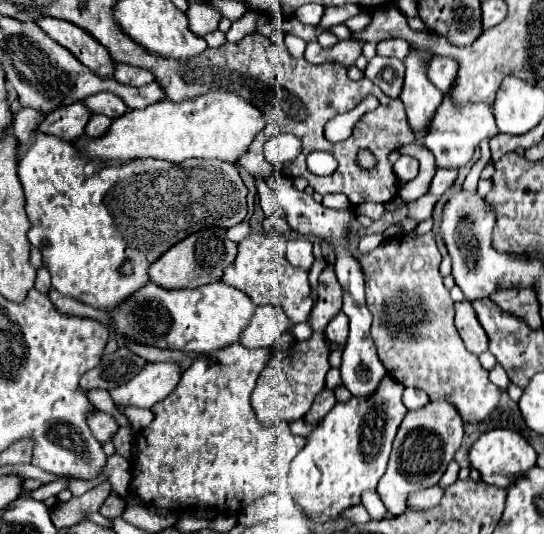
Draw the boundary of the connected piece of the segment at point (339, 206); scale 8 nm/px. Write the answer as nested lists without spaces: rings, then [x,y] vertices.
[[[328,194],[328,196],[324,196],[322,204],[326,208],[334,208],[334,210],[348,210],[350,208],[350,202],[346,200],[344,194]]]

